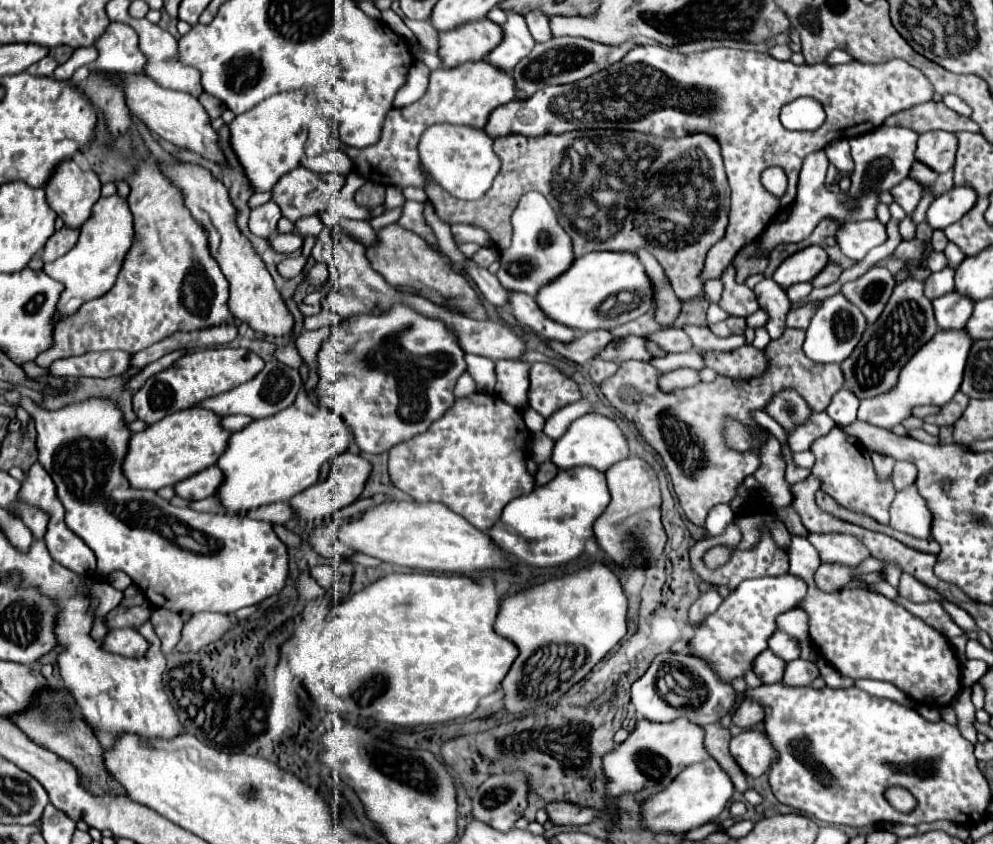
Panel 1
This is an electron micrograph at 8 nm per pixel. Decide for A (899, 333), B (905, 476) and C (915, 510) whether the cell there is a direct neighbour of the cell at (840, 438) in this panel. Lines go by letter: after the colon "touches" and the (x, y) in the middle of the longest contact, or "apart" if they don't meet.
A: apart
B: touches (893, 485)
C: touches (889, 507)

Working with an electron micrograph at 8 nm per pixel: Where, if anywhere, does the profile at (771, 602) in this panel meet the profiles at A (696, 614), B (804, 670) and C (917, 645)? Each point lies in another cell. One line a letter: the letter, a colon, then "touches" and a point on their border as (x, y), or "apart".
A: touches (709, 615)
B: apart
C: touches (803, 580)

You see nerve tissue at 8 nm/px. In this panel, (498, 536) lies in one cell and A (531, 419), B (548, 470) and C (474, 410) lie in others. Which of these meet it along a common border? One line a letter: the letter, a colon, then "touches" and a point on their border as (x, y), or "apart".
A: apart
B: touches (549, 481)
C: touches (507, 503)

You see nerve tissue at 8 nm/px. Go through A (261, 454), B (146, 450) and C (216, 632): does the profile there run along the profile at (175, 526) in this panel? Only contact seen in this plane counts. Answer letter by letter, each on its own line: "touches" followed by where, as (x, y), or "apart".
A: touches (232, 514)
B: touches (124, 474)
C: touches (211, 611)

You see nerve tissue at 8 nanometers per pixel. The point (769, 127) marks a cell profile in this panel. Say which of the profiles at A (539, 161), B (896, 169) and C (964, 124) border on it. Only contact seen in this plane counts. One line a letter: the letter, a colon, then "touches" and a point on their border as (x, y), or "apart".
A: touches (540, 134)
B: touches (799, 173)
C: touches (906, 108)

